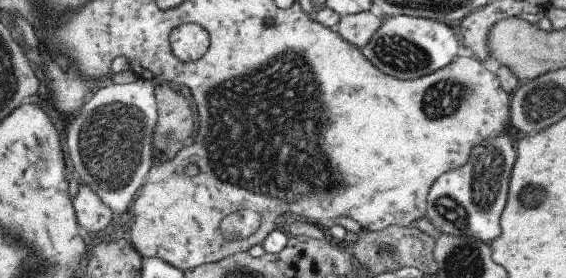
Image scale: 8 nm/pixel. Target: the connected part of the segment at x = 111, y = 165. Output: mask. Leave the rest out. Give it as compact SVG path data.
M138 78L126 84L111 84L100 89L68 127L68 151L79 180L88 183L116 214L125 213L132 206L144 186L155 162L154 137L159 121L157 83Z

